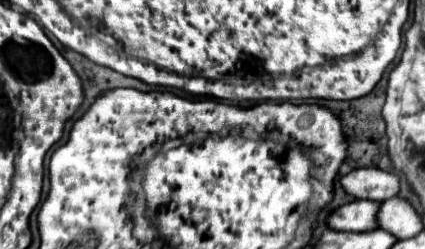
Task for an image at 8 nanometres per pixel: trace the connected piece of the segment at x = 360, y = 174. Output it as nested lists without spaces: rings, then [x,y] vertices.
[[[366,167],[342,177],[342,187],[356,199],[370,199],[368,195],[398,195],[400,177],[390,171]]]

